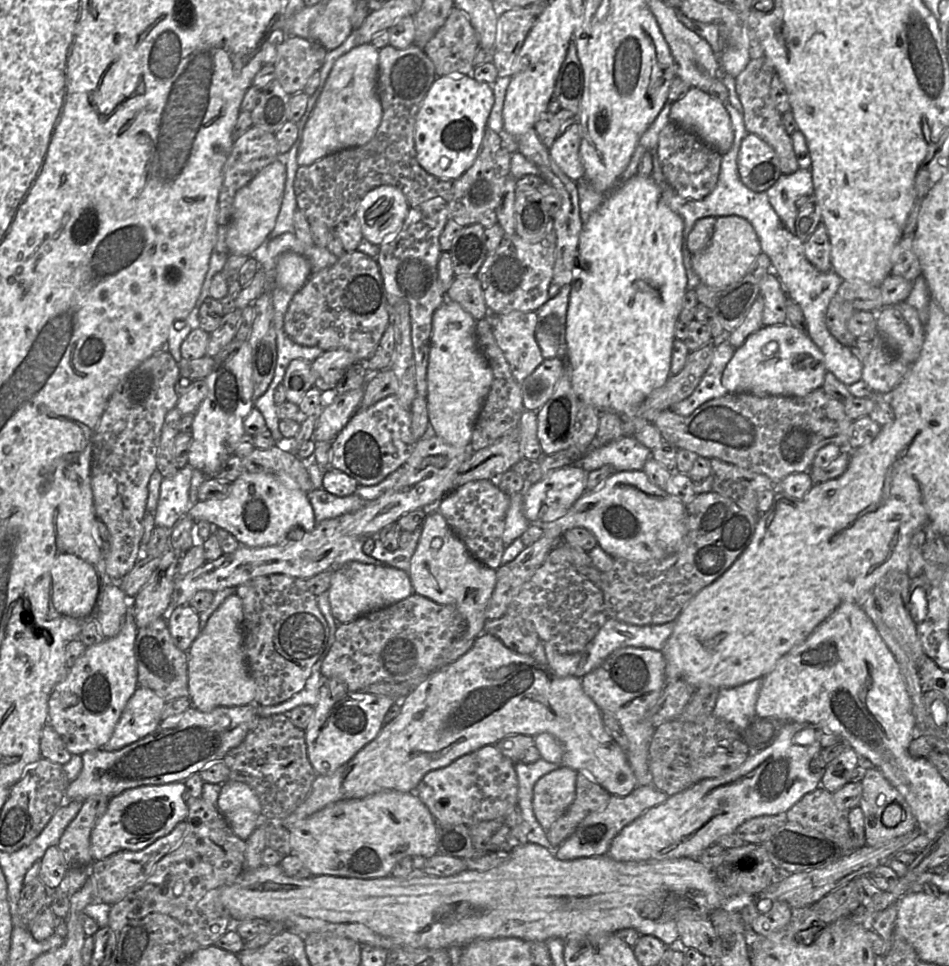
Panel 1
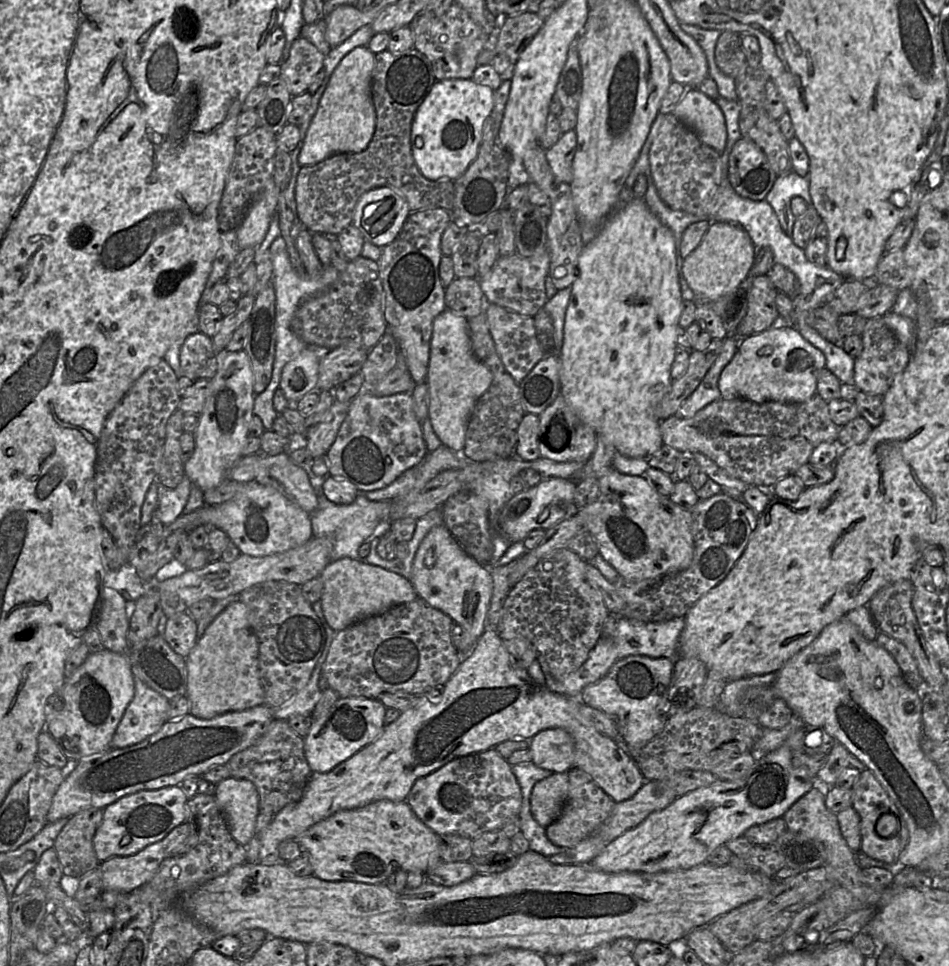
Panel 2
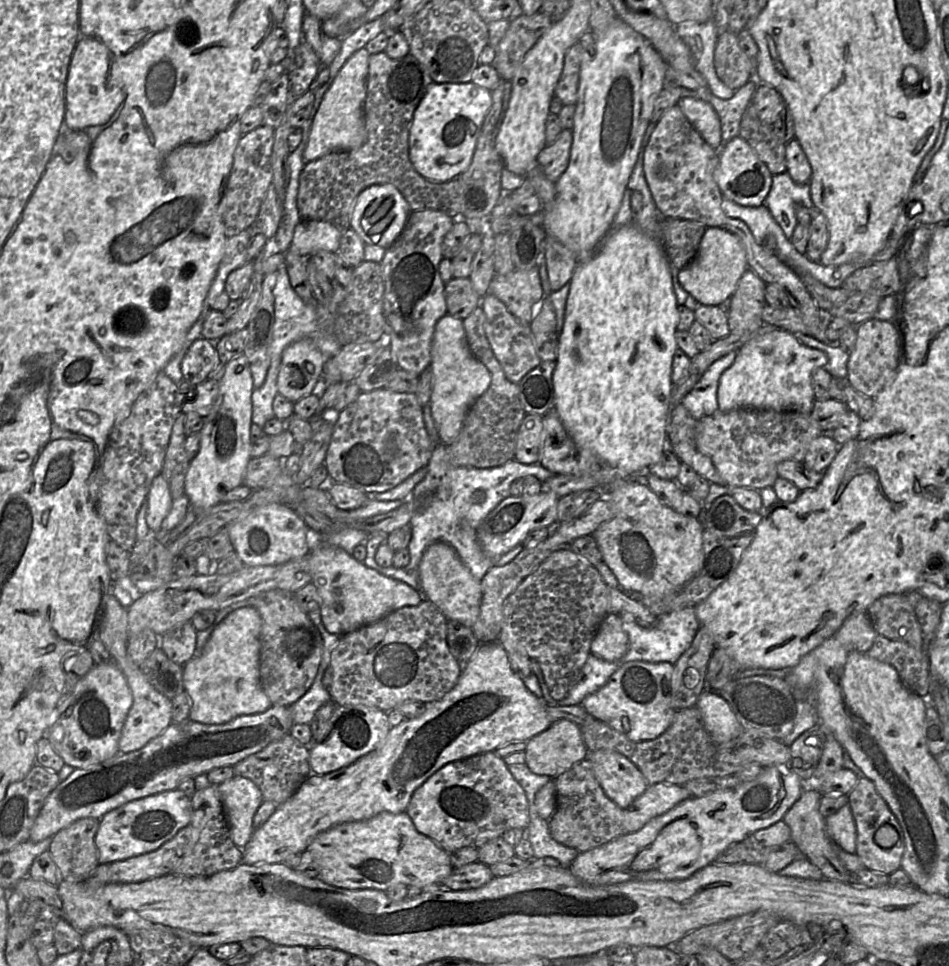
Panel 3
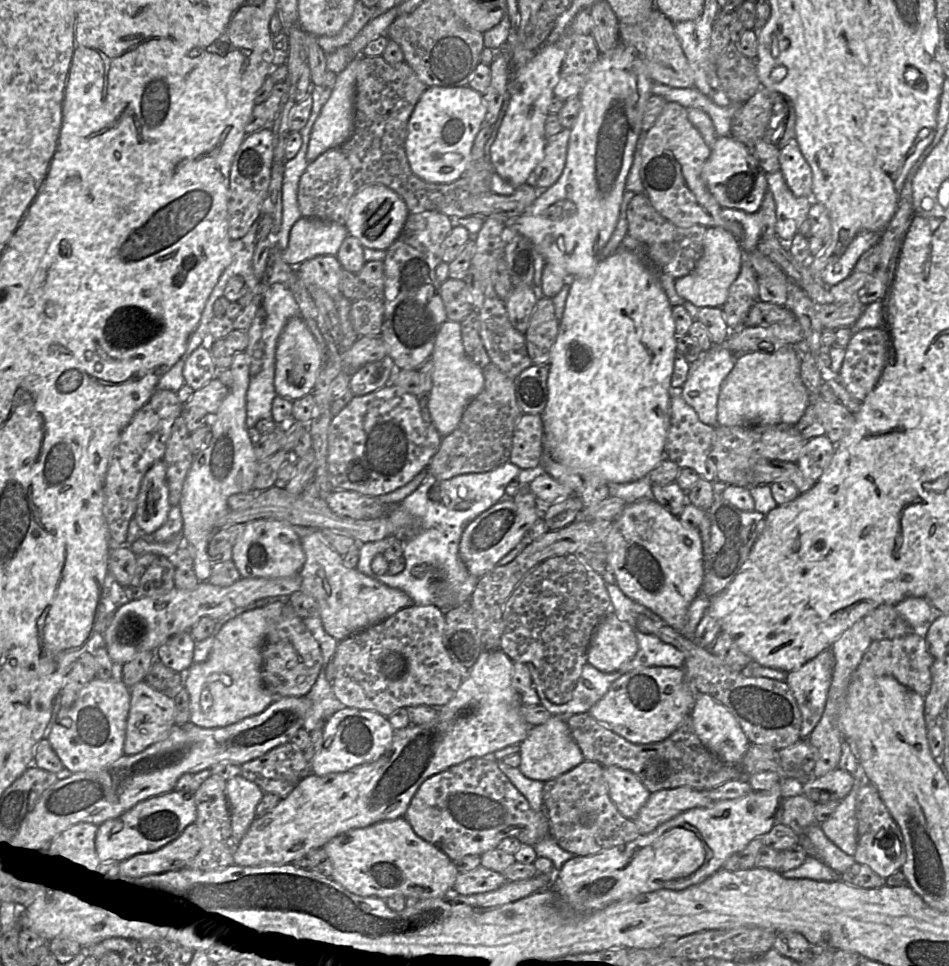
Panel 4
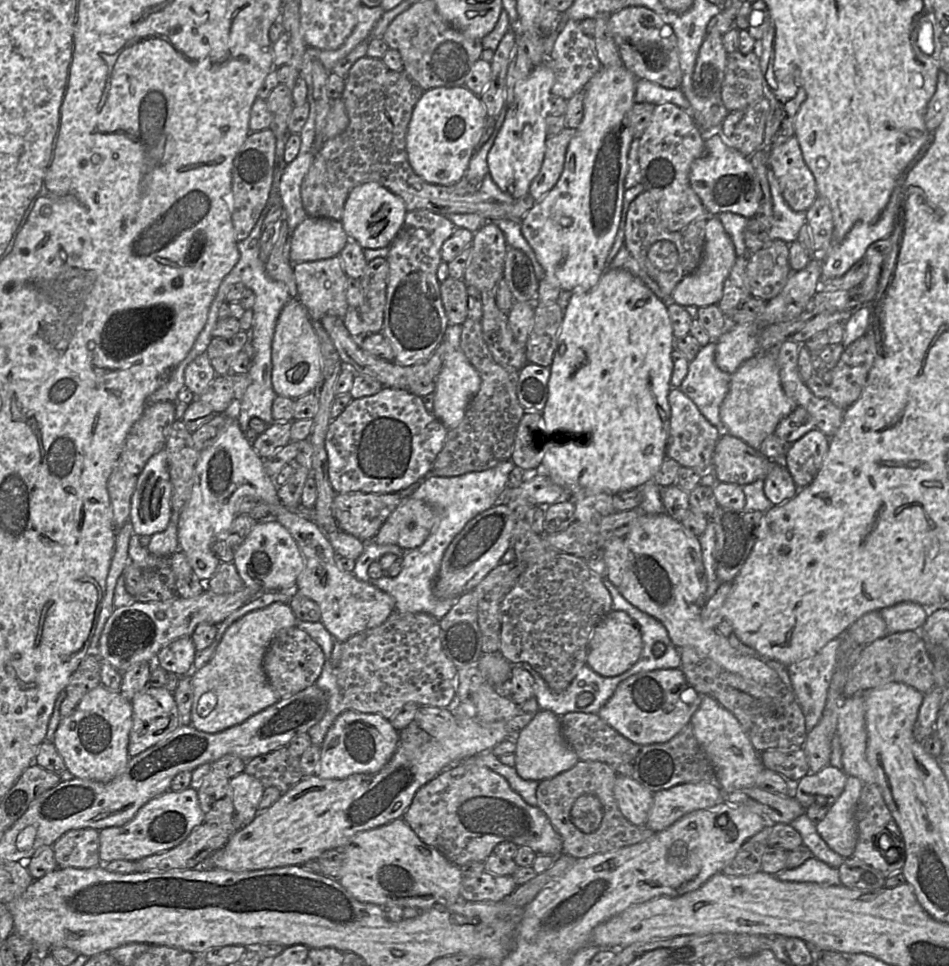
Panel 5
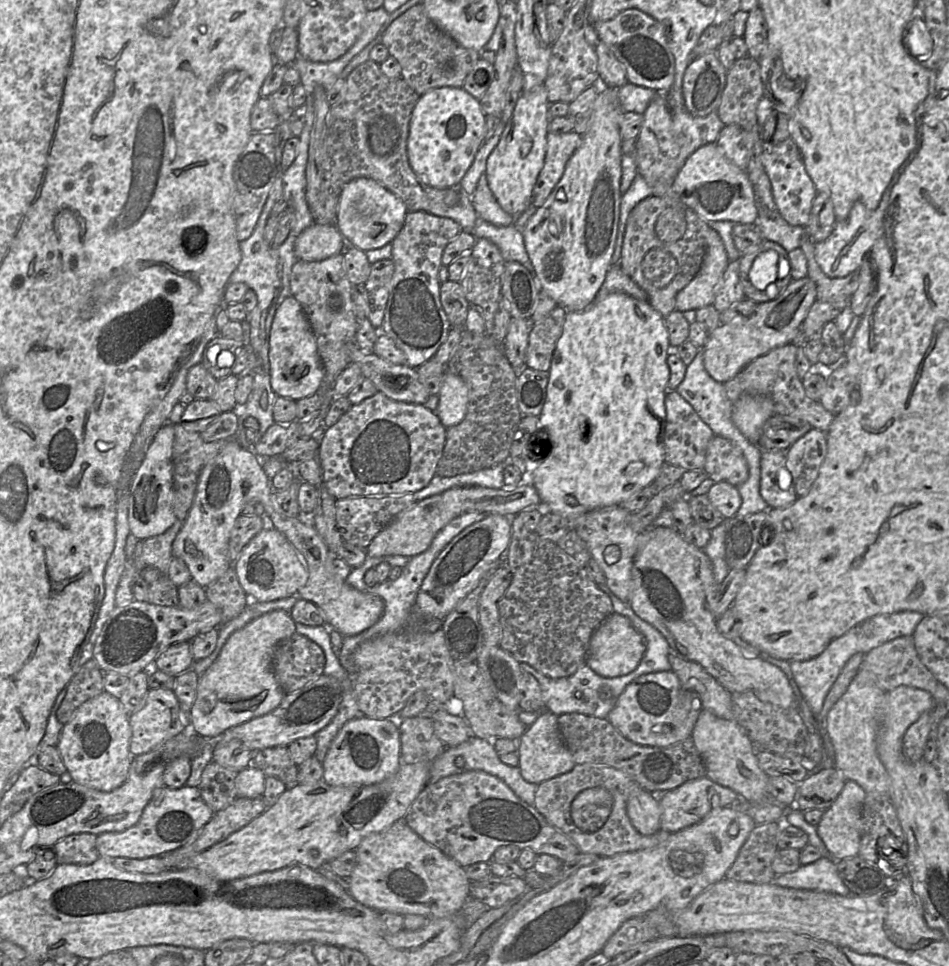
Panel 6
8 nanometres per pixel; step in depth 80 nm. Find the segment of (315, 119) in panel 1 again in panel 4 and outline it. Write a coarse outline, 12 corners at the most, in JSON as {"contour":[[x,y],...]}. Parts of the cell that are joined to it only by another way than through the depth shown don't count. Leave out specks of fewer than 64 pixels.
{"contour":[[360,56],[337,74],[306,153],[308,162],[354,130]]}

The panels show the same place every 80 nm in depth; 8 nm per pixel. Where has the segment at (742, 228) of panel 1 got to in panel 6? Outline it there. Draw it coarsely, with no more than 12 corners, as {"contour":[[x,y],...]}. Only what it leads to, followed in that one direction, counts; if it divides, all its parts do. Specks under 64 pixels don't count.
{"contour":[[709,226],[702,266],[677,294],[685,312],[713,305],[729,262]]}

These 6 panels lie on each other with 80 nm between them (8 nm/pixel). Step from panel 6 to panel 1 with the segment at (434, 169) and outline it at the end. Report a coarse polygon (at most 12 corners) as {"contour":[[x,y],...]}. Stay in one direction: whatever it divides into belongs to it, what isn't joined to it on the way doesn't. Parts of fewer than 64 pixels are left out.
{"contour":[[472,75],[436,77],[416,115],[420,166],[456,180],[493,105]]}

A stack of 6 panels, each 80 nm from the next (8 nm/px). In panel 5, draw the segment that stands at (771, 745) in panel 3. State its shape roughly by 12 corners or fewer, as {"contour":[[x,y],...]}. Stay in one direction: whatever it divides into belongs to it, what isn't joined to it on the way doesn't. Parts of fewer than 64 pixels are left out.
{"contour":[[597,713],[560,717],[579,760],[652,793],[715,782],[690,724],[639,745]]}

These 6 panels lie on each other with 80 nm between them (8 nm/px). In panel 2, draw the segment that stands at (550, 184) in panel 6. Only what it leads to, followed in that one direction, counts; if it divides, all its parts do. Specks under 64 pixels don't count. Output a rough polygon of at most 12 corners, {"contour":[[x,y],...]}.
{"contour":[[575,129],[562,133],[546,150],[554,176],[573,179]]}

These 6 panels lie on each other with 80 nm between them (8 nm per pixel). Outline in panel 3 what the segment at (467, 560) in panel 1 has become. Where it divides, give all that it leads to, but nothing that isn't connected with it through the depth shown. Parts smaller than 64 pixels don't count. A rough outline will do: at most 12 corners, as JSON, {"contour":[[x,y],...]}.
{"contour":[[428,546],[419,564],[426,599],[473,628],[481,581],[454,548]]}

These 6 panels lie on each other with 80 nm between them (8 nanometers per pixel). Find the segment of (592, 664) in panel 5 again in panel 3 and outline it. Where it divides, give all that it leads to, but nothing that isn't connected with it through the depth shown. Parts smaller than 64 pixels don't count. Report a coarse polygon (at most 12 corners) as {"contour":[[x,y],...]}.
{"contour":[[609,613],[592,640],[590,653],[621,659],[629,638],[618,614]]}

